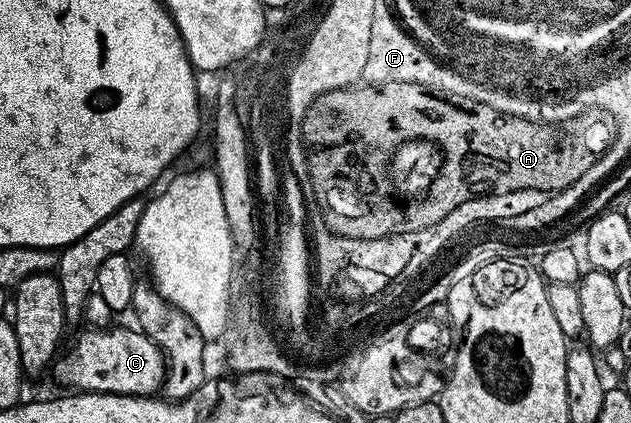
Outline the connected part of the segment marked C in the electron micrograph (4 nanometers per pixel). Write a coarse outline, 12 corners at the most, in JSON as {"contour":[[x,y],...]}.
{"contour":[[93,327],[55,361],[69,389],[152,396],[166,359],[144,332]]}

